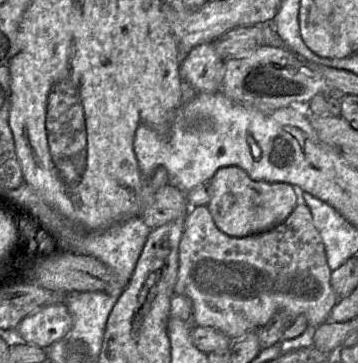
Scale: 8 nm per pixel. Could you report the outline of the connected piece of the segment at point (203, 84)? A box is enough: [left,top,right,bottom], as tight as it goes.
[180,43,224,93]

